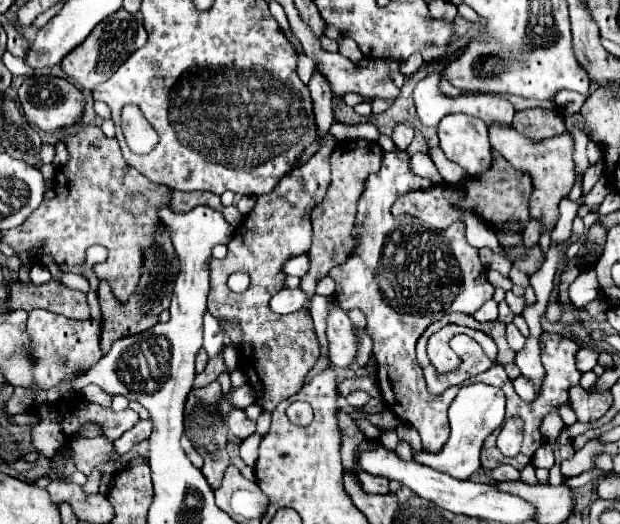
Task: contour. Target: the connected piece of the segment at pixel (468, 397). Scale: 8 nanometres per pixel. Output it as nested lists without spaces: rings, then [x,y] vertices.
[[[480,383],[462,387],[448,411],[448,415],[452,417],[452,439],[448,439],[448,443],[444,445],[444,449],[438,455],[432,455],[432,453],[420,449],[420,451],[412,453],[414,459],[436,471],[448,473],[456,479],[468,479],[480,467],[480,449],[482,449],[484,439],[504,423],[504,419],[506,419],[504,411],[506,411],[506,395],[502,389],[480,387]]]

